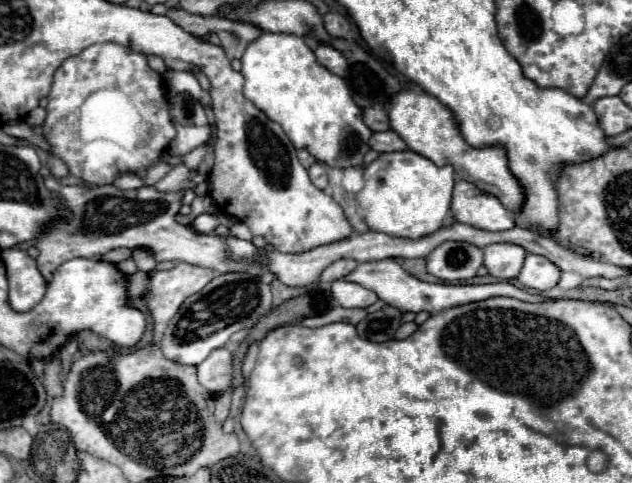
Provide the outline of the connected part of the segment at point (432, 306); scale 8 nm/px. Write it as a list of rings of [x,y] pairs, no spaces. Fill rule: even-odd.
[[[383,259],[383,261],[375,261],[375,263],[359,263],[357,269],[347,275],[345,279],[351,279],[371,291],[377,293],[379,299],[383,299],[385,303],[401,309],[403,313],[411,311],[411,313],[421,313],[427,311],[429,315],[435,315],[443,309],[451,309],[451,307],[459,307],[459,305],[467,305],[467,303],[475,303],[475,301],[483,301],[483,299],[491,299],[491,297],[515,297],[521,301],[531,301],[531,303],[539,303],[539,301],[547,301],[545,297],[539,295],[531,295],[523,289],[517,289],[515,285],[501,281],[501,283],[491,283],[491,285],[447,285],[447,283],[425,283],[409,273],[405,273],[395,261]]]

